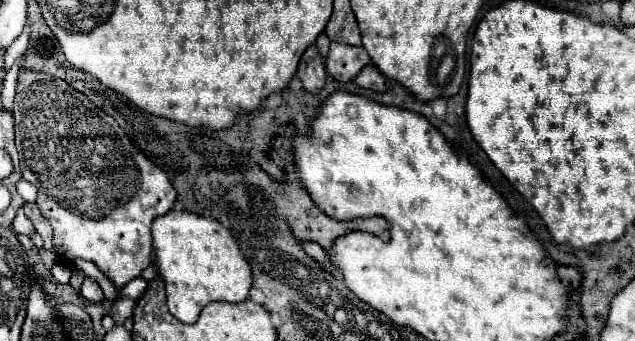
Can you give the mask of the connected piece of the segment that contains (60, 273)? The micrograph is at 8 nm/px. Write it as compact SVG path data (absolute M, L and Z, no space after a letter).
M57 263L50 272L57 283L68 284L71 278L71 270L62 266L62 264Z

